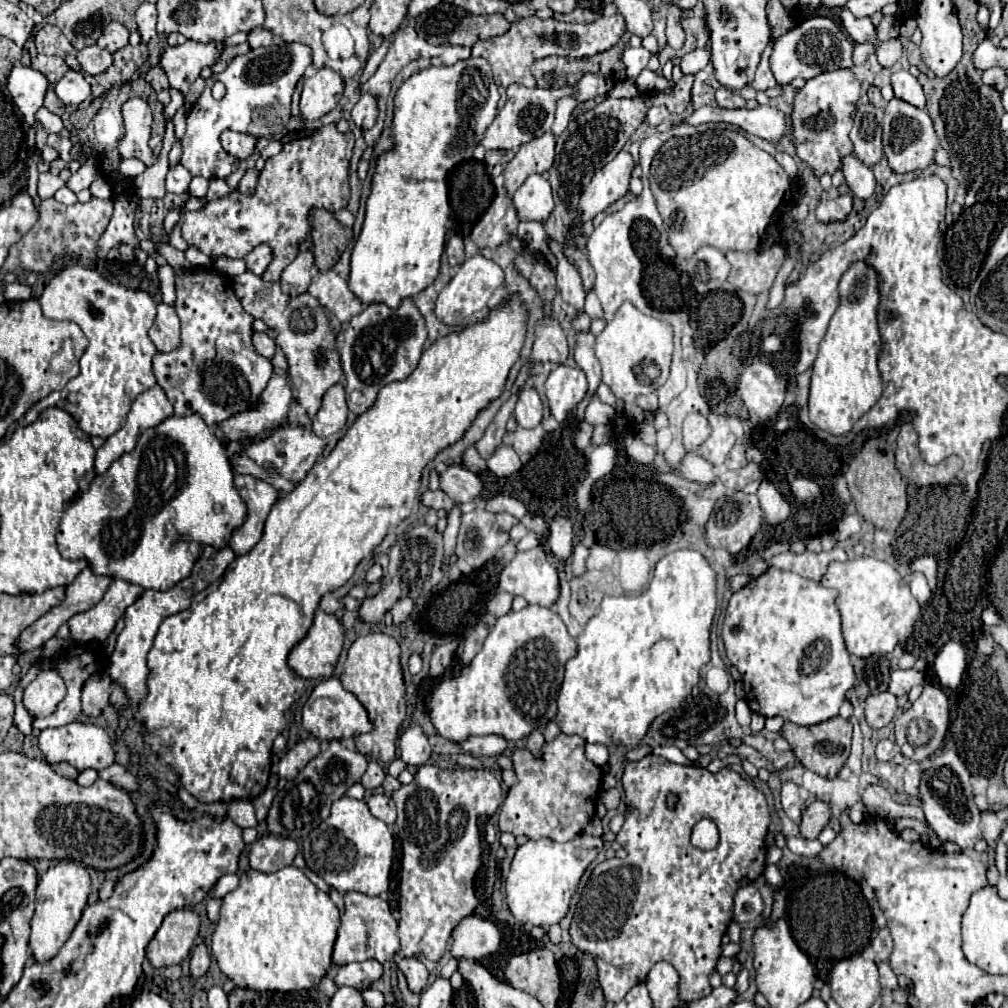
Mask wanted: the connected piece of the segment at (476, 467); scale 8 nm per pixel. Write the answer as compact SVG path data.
M474 444L464 452L464 466L470 468L470 470L474 470L474 472L482 472L486 468L484 458L478 454L478 450L476 450Z

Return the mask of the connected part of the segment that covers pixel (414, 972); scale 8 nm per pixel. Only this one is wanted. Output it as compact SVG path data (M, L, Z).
M404 958L398 962L398 968L404 972L412 992L422 992L428 984L428 970L418 958Z

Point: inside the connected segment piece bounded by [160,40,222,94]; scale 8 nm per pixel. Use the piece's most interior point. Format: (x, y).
(182, 64)

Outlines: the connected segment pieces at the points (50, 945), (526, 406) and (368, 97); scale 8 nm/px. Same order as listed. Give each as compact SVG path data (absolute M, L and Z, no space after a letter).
M56 862L48 866L48 870L38 878L36 888L36 910L32 916L32 932L30 932L30 948L36 962L46 962L54 956L60 946L68 940L74 924L78 924L82 910L88 902L90 894L90 876L82 864L76 862Z
M524 388L518 396L514 418L522 428L536 428L542 420L542 400L534 388Z
M364 92L358 100L358 104L352 108L352 120L362 130L368 130L376 124L376 118L378 118L378 102L372 94Z

